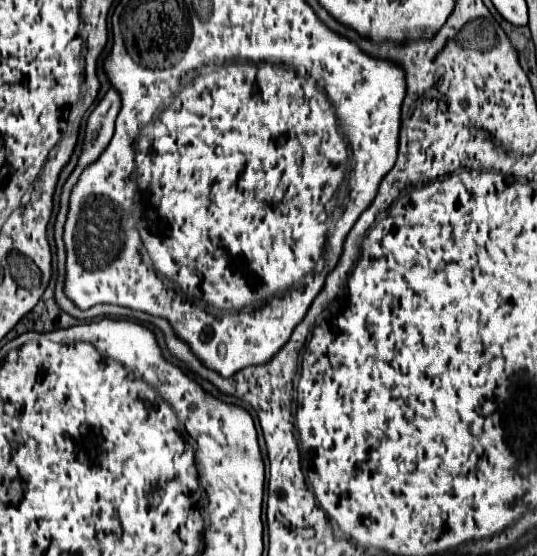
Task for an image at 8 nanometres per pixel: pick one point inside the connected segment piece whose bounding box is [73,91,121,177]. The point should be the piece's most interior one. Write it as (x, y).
(100, 126)

